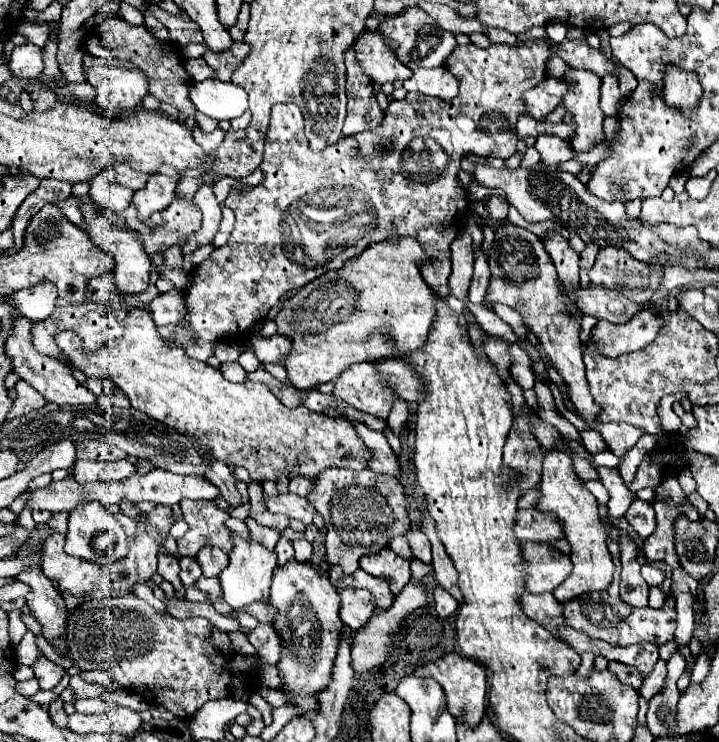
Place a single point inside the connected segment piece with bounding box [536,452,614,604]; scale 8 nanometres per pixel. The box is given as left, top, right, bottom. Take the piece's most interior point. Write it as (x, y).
(563, 493)

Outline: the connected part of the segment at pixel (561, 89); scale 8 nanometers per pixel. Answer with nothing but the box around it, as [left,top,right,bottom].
[524,78,568,118]

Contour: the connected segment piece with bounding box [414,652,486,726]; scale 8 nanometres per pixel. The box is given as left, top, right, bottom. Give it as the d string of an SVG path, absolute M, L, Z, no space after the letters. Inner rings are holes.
M450 652L434 662L428 662L428 664L422 664L414 670L416 676L420 678L434 678L446 692L446 698L448 698L448 710L454 718L460 718L460 720L466 720L466 724L474 726L476 722L482 720L484 712L486 712L486 668L482 664L478 664L476 660L472 658L466 658L462 654L456 654L456 652Z

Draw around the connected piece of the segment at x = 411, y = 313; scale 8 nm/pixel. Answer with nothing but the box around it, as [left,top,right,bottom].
[274,238,438,390]

